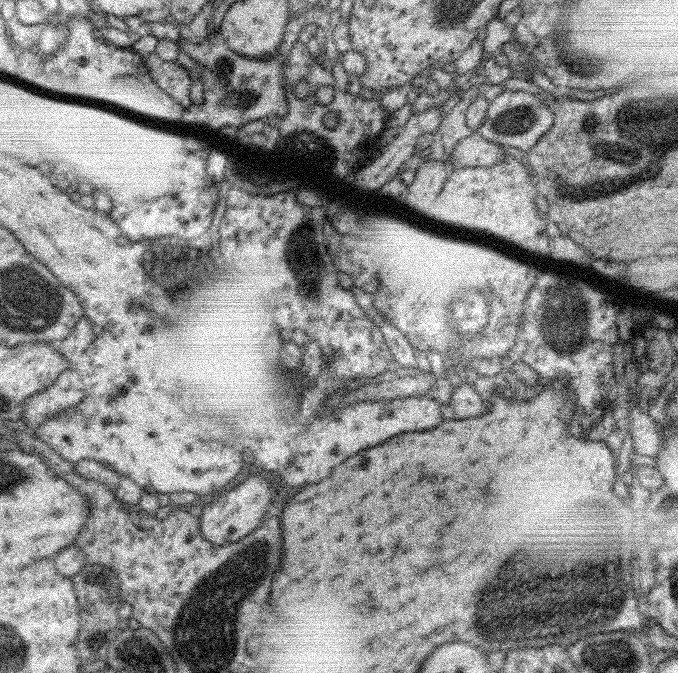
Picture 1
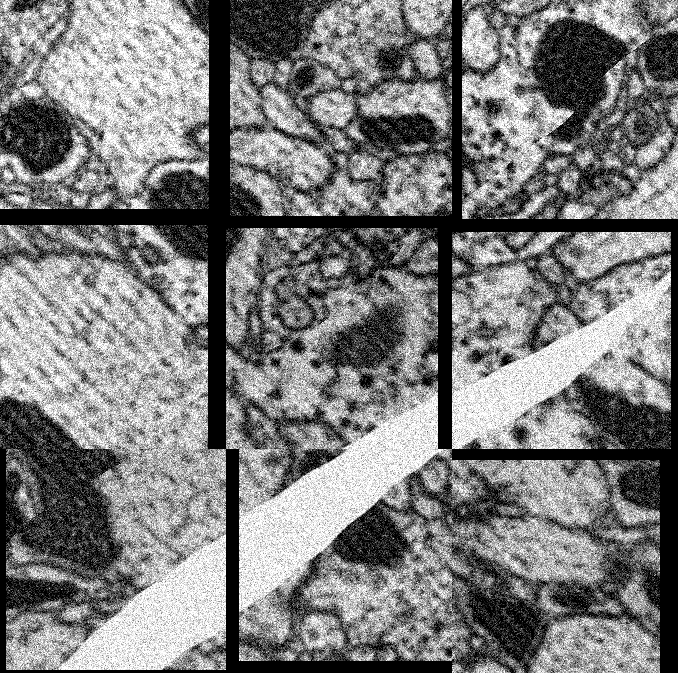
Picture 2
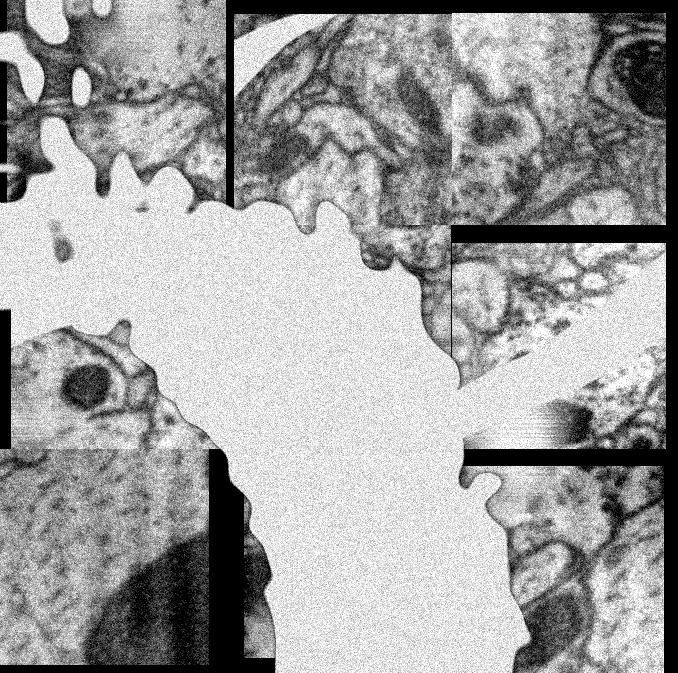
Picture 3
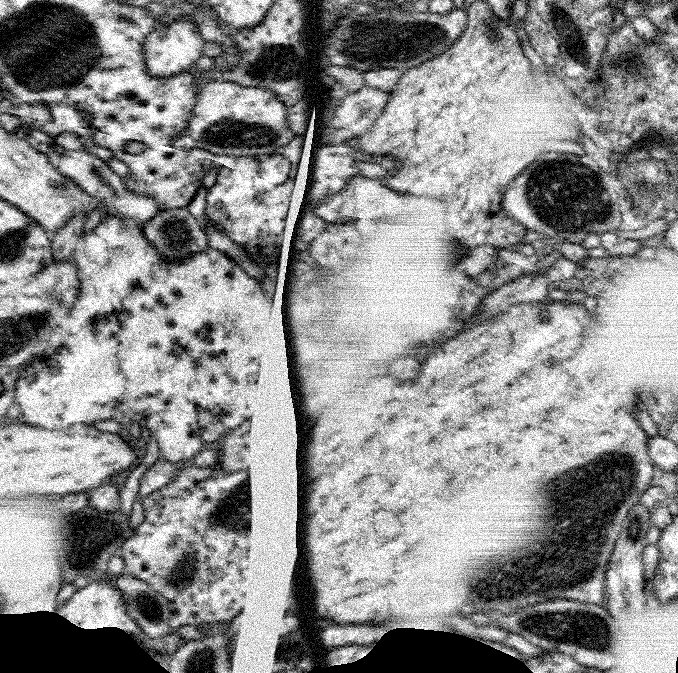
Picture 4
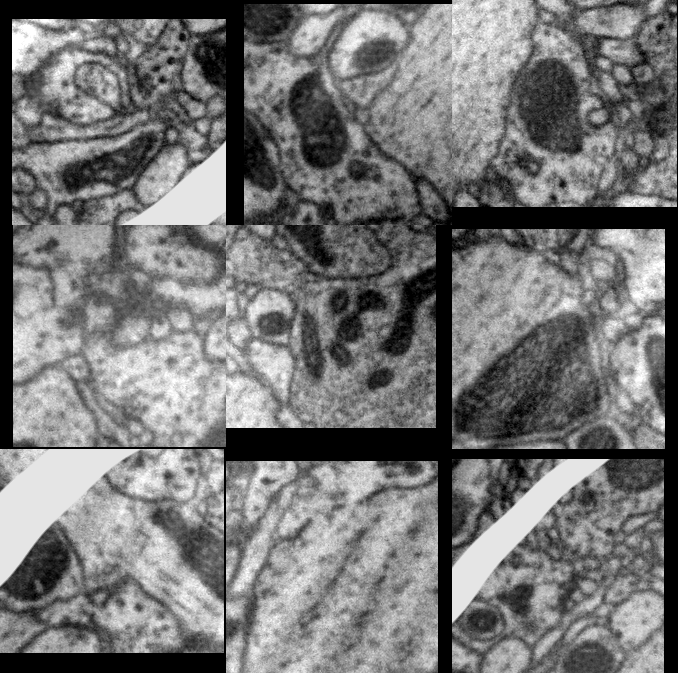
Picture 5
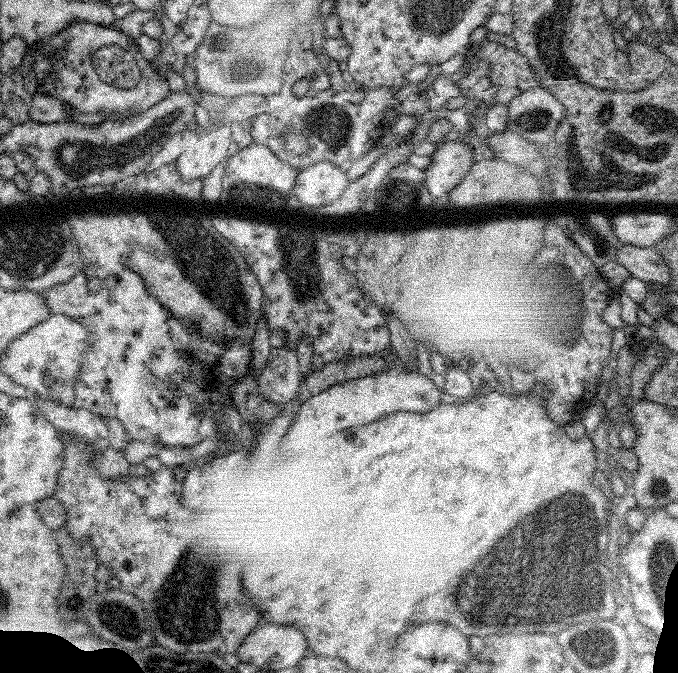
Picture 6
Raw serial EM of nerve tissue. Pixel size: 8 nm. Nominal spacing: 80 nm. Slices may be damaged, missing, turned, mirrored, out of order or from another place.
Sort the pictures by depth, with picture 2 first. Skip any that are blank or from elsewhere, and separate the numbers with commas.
2, 4, 3, 1, 6, 5

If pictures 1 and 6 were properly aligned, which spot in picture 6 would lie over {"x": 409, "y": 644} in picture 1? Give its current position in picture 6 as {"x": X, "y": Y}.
{"x": 396, "y": 621}

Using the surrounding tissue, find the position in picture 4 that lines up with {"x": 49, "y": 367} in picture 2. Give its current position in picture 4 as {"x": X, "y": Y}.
{"x": 590, "y": 407}

